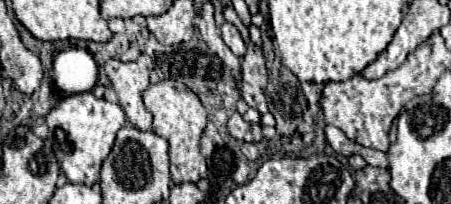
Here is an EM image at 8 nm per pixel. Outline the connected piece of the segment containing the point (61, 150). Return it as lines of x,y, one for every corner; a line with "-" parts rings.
91,91
65,97
47,115
47,125
53,129
53,151
61,171
71,183
93,185
99,181
103,159
109,155
117,131
125,125
125,111
119,103
95,97

